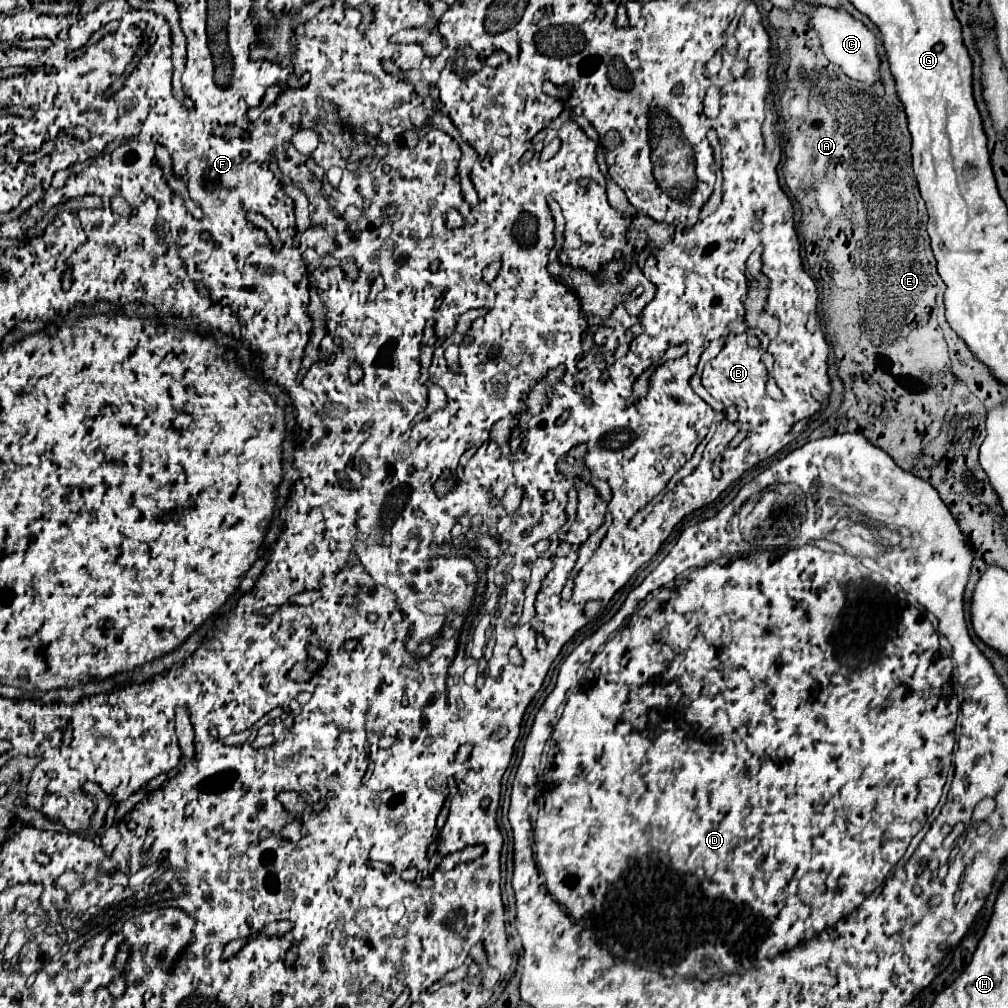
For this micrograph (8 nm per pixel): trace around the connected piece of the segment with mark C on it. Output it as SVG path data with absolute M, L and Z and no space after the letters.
M811 7L811 25L821 37L821 47L825 57L841 67L841 71L855 81L861 81L865 85L875 85L881 83L881 73L879 73L879 51L877 51L877 39L875 35L857 19L853 19L847 11L843 9L829 9L829 7Z

